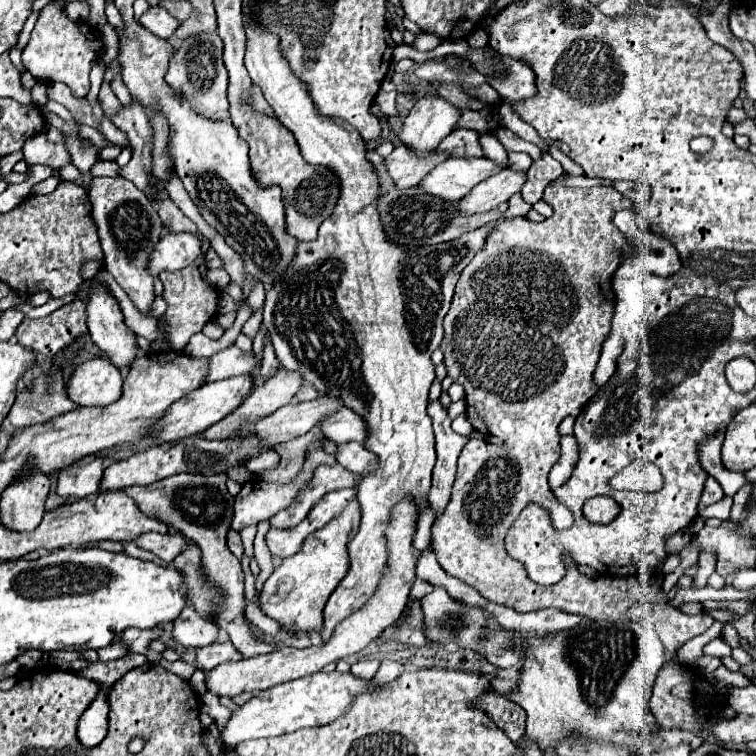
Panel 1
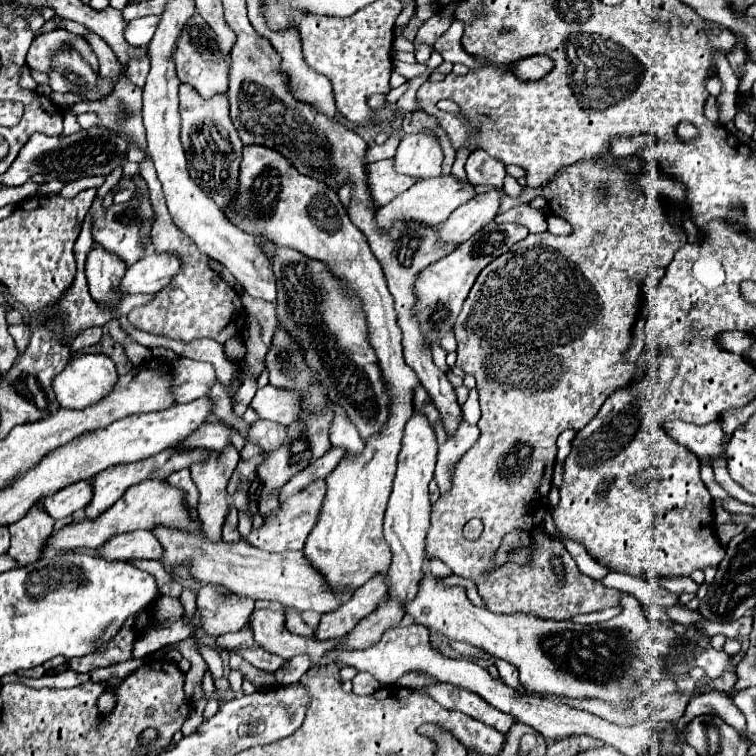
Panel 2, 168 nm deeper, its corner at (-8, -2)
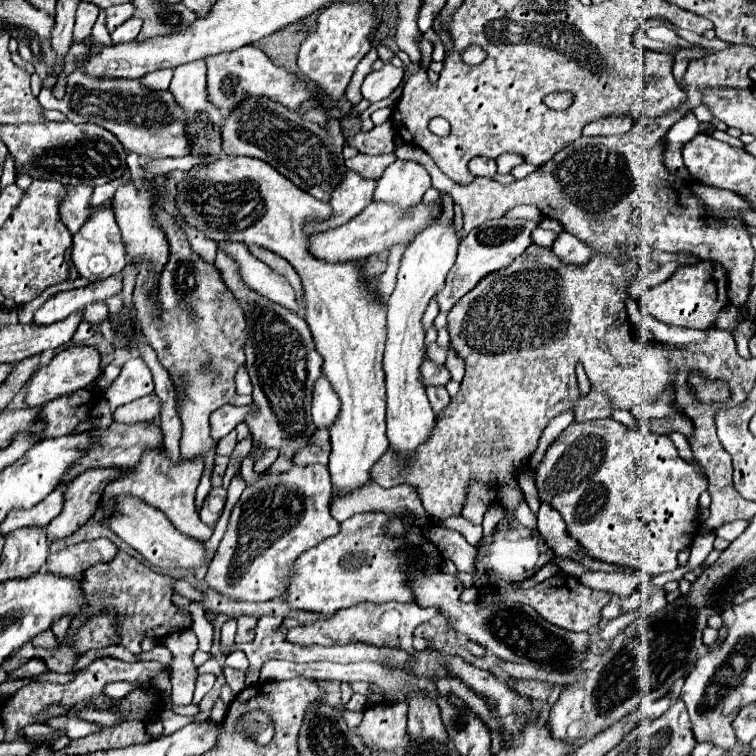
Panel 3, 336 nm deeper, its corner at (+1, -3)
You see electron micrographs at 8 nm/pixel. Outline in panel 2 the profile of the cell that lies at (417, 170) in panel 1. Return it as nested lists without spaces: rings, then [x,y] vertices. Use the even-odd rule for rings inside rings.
[[[384,159],[368,165],[368,185],[376,207],[382,207],[402,195],[402,191],[414,185],[416,177],[400,175],[394,169],[394,159]]]

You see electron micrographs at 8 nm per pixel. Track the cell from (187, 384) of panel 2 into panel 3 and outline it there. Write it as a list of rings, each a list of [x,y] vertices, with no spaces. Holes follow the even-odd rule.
[[[157,394],[143,396],[139,400],[133,400],[129,404],[119,406],[113,412],[113,422],[123,422],[123,424],[137,424],[145,420],[155,420],[159,416],[159,398]]]

